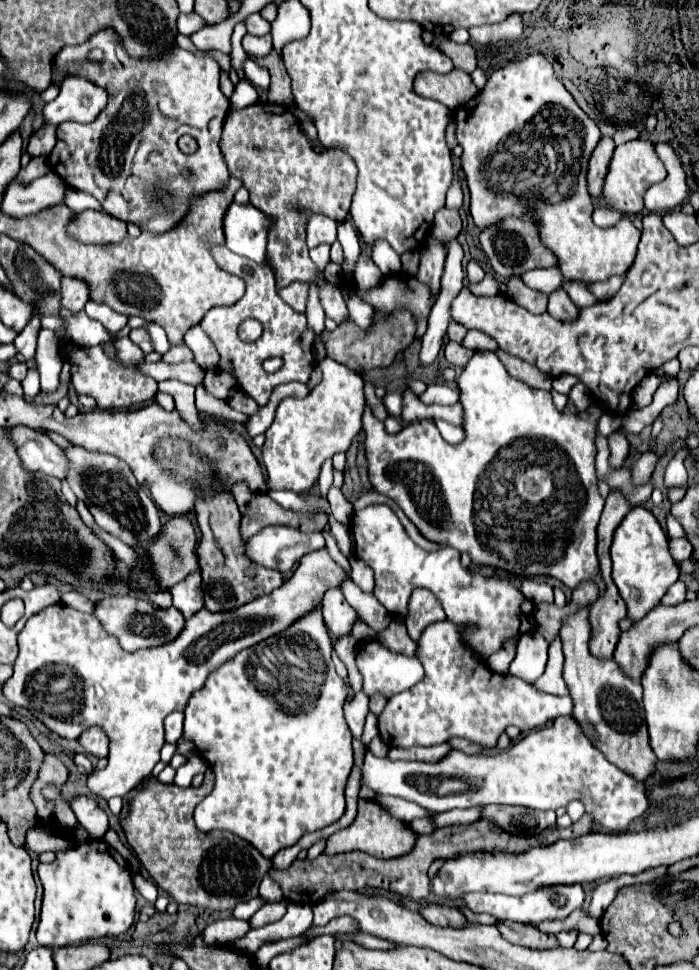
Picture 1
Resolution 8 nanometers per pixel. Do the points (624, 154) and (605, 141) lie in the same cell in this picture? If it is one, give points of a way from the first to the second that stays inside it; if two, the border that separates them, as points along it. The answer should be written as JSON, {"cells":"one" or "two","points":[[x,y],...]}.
{"cells":"two","points":[[602,200],[602,188],[604,187],[604,180],[606,174],[608,173],[608,166],[610,165],[610,160],[612,159],[616,146]]}

